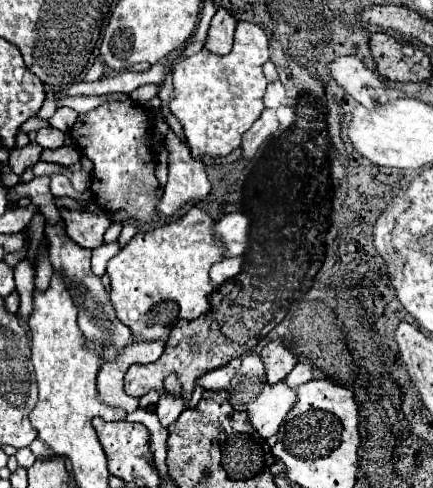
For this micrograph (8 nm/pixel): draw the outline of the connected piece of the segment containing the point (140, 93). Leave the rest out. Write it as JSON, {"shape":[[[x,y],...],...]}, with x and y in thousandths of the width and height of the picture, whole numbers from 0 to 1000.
{"shape":[[[337,172],[323,176],[312,186],[307,186],[300,193],[300,201],[305,207],[312,207],[312,211],[321,211],[321,215],[335,217],[363,195],[365,195],[363,172]]]}

